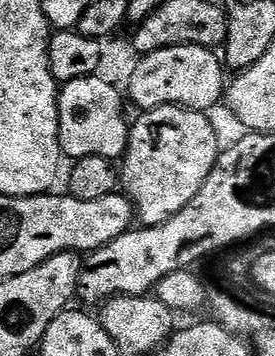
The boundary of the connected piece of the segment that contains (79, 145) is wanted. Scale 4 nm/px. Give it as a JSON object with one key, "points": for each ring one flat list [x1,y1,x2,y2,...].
{"points":[[102,75,72,79,58,91,58,142,67,158,103,157,117,162,126,151,130,138,130,125,122,110,124,97,114,85,109,85]]}

